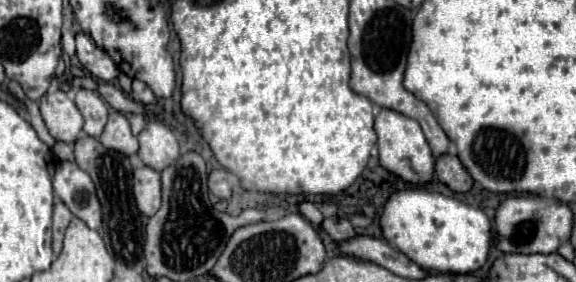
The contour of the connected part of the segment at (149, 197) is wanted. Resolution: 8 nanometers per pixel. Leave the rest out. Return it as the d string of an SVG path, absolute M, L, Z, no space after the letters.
M148 166L134 170L134 200L142 214L154 216L160 208L160 174Z

